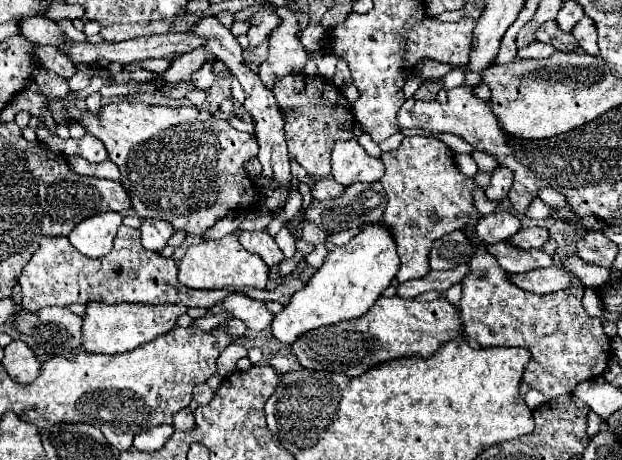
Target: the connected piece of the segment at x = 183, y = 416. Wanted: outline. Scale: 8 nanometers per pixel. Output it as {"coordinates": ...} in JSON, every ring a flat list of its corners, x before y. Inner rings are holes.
{"coordinates":[[188,408,176,412,176,414,174,414,174,428,176,428,176,430,182,430,182,432,194,430,194,414,192,414]]}

